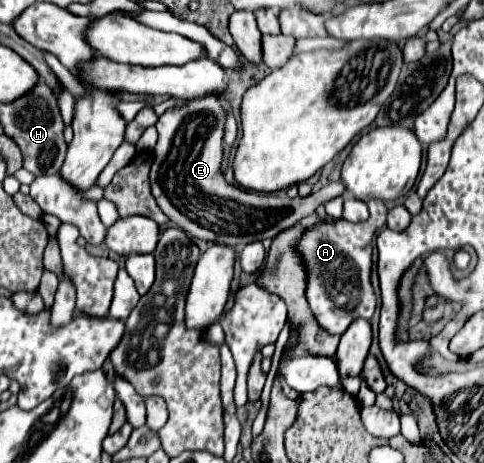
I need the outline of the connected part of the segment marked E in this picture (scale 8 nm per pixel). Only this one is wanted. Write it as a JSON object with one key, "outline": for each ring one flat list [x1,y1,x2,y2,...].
{"outline":[[217,93,203,95,197,101,187,101,179,109,165,111,157,121,159,141,155,145,155,159,151,165,151,191,161,211,185,233,197,239,243,247,253,241,271,239,289,225,299,223,303,217,315,213,321,203,331,201,345,193,341,181,329,183,309,197,289,199,277,193,249,193,225,181,221,173,223,161,223,133,227,107]]}

